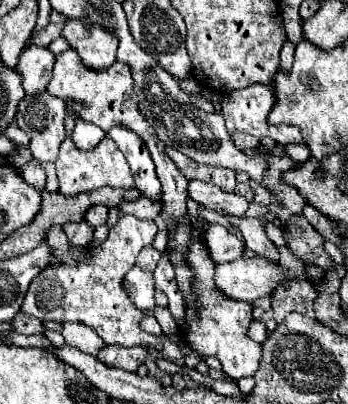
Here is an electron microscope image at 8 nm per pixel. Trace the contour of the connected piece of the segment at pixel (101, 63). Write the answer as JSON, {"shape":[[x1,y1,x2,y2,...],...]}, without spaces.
{"shape":[[68,19,62,37,66,37,70,47,80,53,86,67,104,69,116,61,118,39,100,25,86,27,80,19]]}

